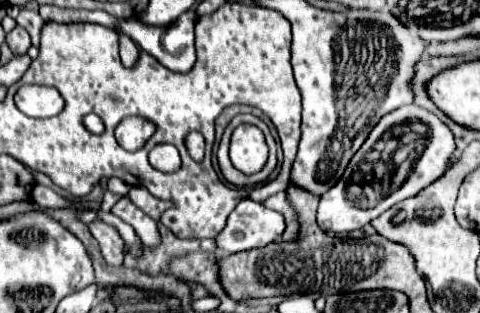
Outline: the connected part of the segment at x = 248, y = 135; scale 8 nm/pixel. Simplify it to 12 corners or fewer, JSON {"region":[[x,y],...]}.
{"region":[[242,124],[230,140],[230,160],[256,174],[268,146],[256,126]]}

